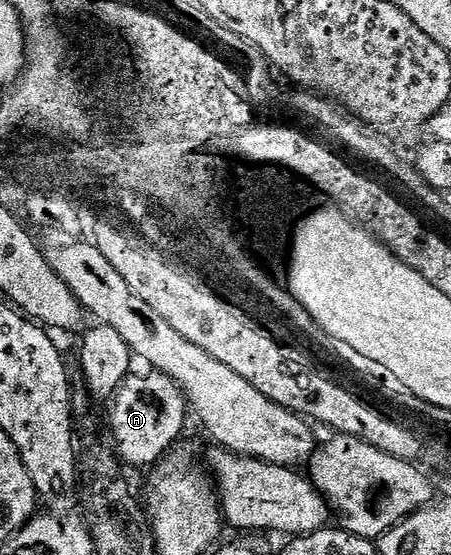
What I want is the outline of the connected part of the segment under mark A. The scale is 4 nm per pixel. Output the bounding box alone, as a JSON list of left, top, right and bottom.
[110,370,189,467]

